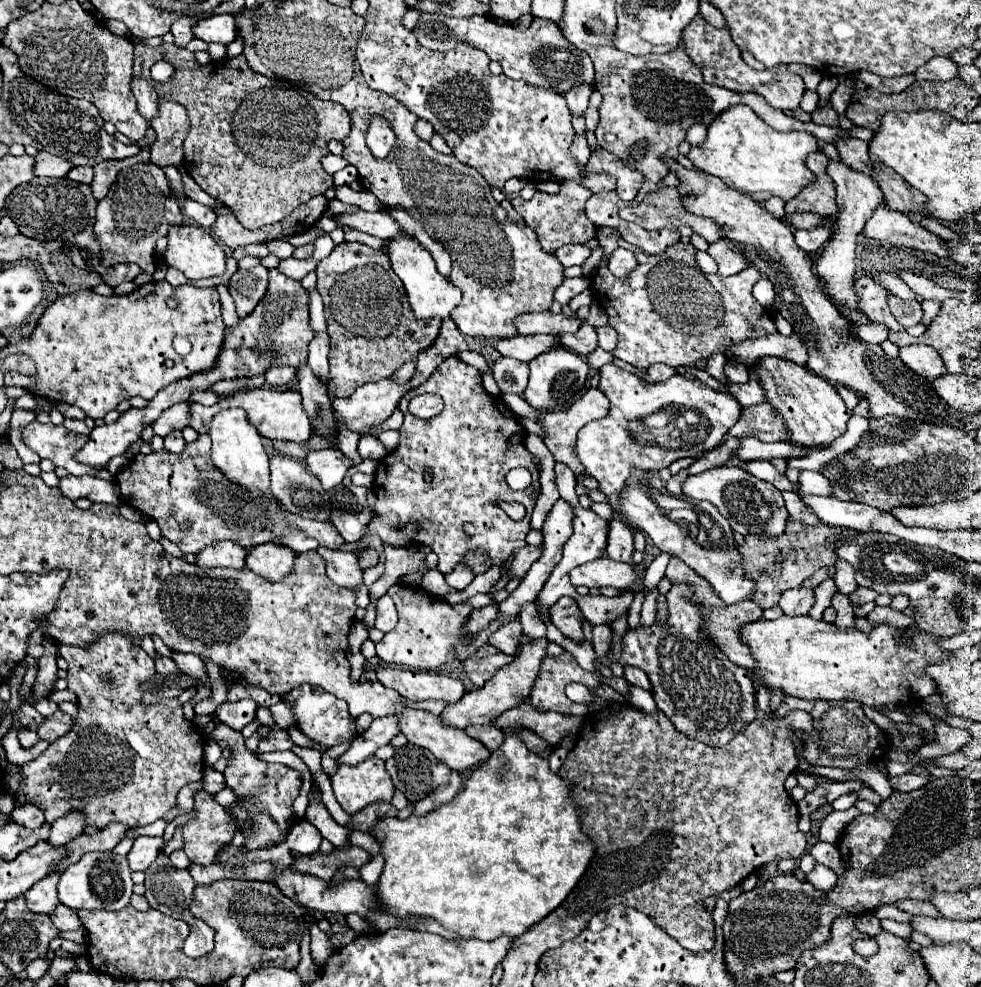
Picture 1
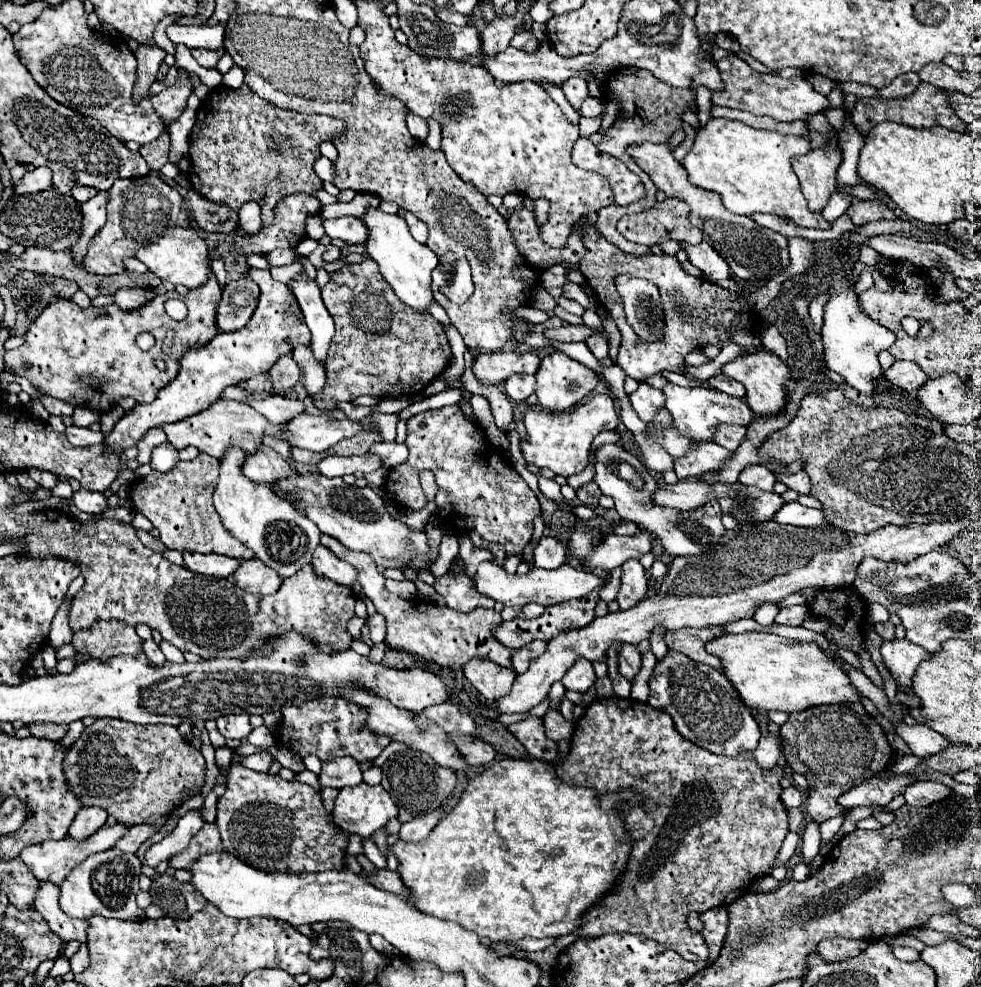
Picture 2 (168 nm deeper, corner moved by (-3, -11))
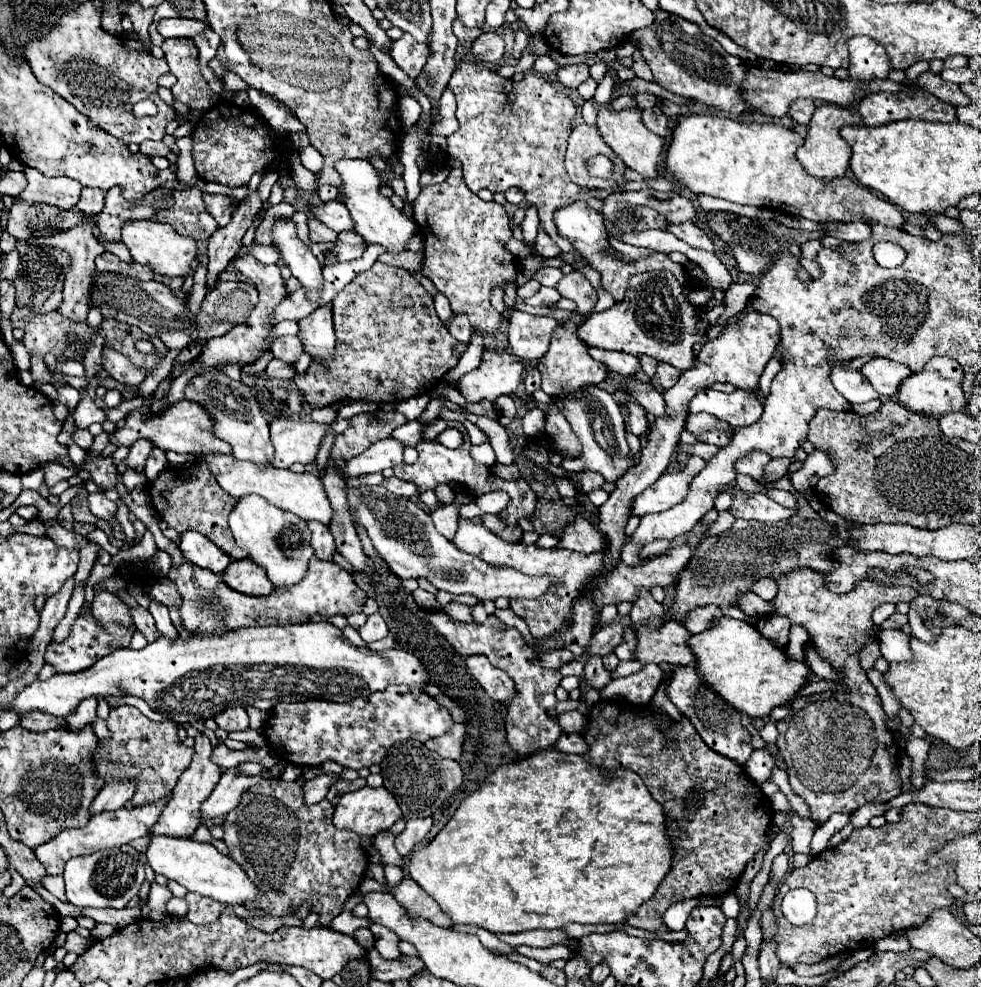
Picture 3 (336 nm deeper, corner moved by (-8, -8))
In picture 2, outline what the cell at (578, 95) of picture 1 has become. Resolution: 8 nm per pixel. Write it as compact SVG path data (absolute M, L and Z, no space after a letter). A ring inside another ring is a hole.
M572 76L572 78L568 78L566 82L562 82L562 86L560 86L562 90L564 90L564 96L566 96L566 100L572 104L572 108L580 108L580 104L582 104L582 100L588 96L588 88L586 88L586 80L584 78L580 78L580 76Z

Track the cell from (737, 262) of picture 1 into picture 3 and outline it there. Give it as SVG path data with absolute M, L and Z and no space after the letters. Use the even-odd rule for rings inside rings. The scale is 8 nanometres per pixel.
M681 223L681 225L669 225L667 227L677 239L681 239L681 241L685 241L687 245L691 245L691 247L695 247L695 249L703 249L703 251L709 251L709 253L713 253L713 255L717 255L717 251L715 251L715 245L713 245L713 241L711 241L711 237L703 231L703 229L699 229L695 223Z

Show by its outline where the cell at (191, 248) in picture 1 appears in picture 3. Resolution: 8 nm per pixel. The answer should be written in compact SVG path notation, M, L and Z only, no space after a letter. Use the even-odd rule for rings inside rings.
M133 221L125 223L121 231L121 241L133 255L133 261L147 265L153 273L163 277L181 277L185 279L191 273L191 263L197 259L197 243L191 237L181 237L171 225L151 223L151 221Z

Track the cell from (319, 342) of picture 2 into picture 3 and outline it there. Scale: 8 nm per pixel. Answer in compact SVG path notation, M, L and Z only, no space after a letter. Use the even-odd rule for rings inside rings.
M281 217L275 219L271 235L283 263L291 269L291 275L299 279L303 289L307 289L307 299L313 305L319 305L319 297L323 291L323 273L309 245L299 241L295 235L295 227L291 223L281 223Z

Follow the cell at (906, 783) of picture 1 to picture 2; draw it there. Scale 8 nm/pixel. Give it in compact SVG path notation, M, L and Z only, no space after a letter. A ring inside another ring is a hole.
M922 780L912 784L912 788L904 790L904 800L910 806L930 806L934 802L940 802L948 796L952 796L952 788L940 784L940 782L932 782L932 780Z

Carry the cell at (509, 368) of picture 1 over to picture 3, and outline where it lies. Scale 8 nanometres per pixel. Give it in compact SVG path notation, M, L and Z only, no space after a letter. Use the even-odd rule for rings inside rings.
M531 367L531 369L527 371L525 379L523 379L523 385L525 385L527 393L531 395L531 393L533 393L535 389L539 389L539 385L541 385L541 373L539 373L535 367Z

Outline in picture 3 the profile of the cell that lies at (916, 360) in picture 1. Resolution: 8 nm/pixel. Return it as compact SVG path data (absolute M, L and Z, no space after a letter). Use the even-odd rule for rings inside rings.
M875 357L869 363L865 363L861 367L861 373L883 397L893 397L895 393L899 393L901 381L913 375L913 371L907 365L883 357Z

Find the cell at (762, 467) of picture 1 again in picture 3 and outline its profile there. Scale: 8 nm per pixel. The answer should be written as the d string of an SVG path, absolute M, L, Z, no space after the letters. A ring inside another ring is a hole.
M749 453L741 461L737 461L737 473L749 475L751 479L761 481L763 479L763 473L765 473L765 467L767 467L769 461L771 459L765 453Z

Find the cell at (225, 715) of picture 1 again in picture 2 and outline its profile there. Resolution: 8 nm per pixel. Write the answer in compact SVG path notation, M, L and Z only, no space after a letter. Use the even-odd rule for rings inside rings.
M238 714L238 716L220 716L216 720L216 726L220 730L220 734L224 738L234 738L234 740L242 740L252 732L252 726L248 722L246 714Z

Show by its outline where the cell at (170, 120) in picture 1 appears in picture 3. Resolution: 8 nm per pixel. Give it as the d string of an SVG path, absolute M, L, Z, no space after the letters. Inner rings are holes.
M165 39L163 43L169 71L177 77L173 85L173 97L185 103L193 111L207 111L211 103L219 101L219 95L205 83L197 65L197 47L191 39Z

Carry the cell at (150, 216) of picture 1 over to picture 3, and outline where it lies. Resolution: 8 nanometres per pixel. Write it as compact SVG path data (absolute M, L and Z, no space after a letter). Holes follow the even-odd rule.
M113 187L113 189L107 191L105 207L97 215L97 229L101 233L99 241L101 243L119 241L121 239L121 225L125 221L161 221L161 223L169 223L179 235L193 237L195 241L209 239L213 235L213 231L217 229L217 223L213 221L213 217L209 217L209 213L203 205L203 199L201 199L201 191L197 187L187 187L187 189L157 187L157 189L149 191L145 197L137 199L137 201L125 201L125 197L121 193L121 187Z

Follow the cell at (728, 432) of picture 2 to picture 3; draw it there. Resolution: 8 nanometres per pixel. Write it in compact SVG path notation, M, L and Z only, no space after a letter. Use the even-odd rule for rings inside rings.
M709 413L689 415L685 421L685 427L691 433L695 433L699 441L713 443L717 447L729 445L729 441L733 439L733 433L735 433L735 429L731 425L725 425L725 421L709 415Z

